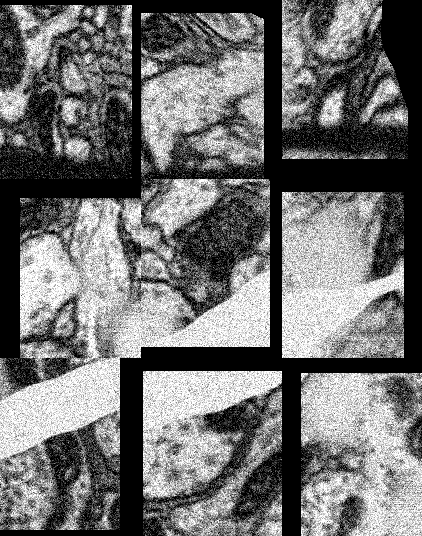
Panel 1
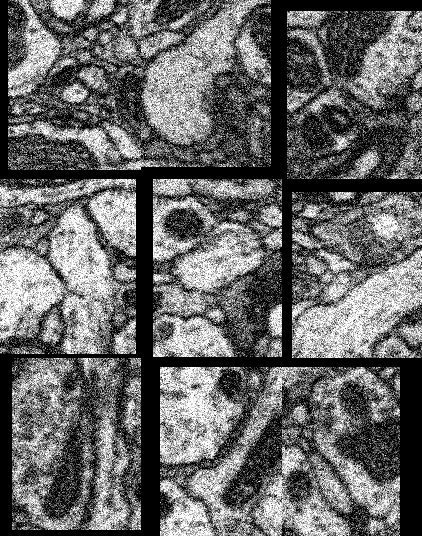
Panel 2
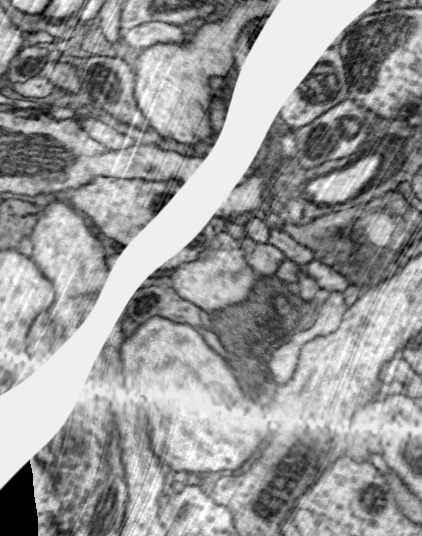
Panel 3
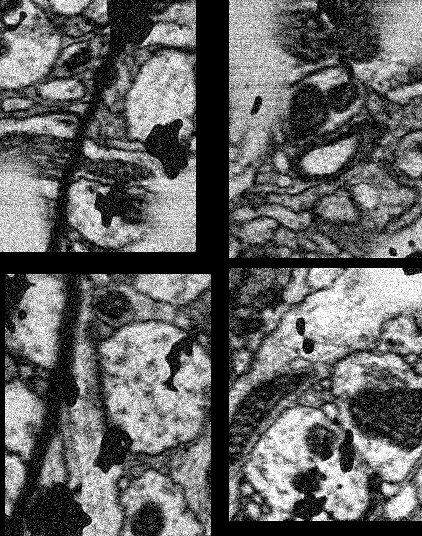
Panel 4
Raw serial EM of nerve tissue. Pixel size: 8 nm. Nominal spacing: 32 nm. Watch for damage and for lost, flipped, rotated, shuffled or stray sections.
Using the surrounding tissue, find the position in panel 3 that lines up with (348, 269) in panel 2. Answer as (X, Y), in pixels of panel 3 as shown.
(341, 286)

